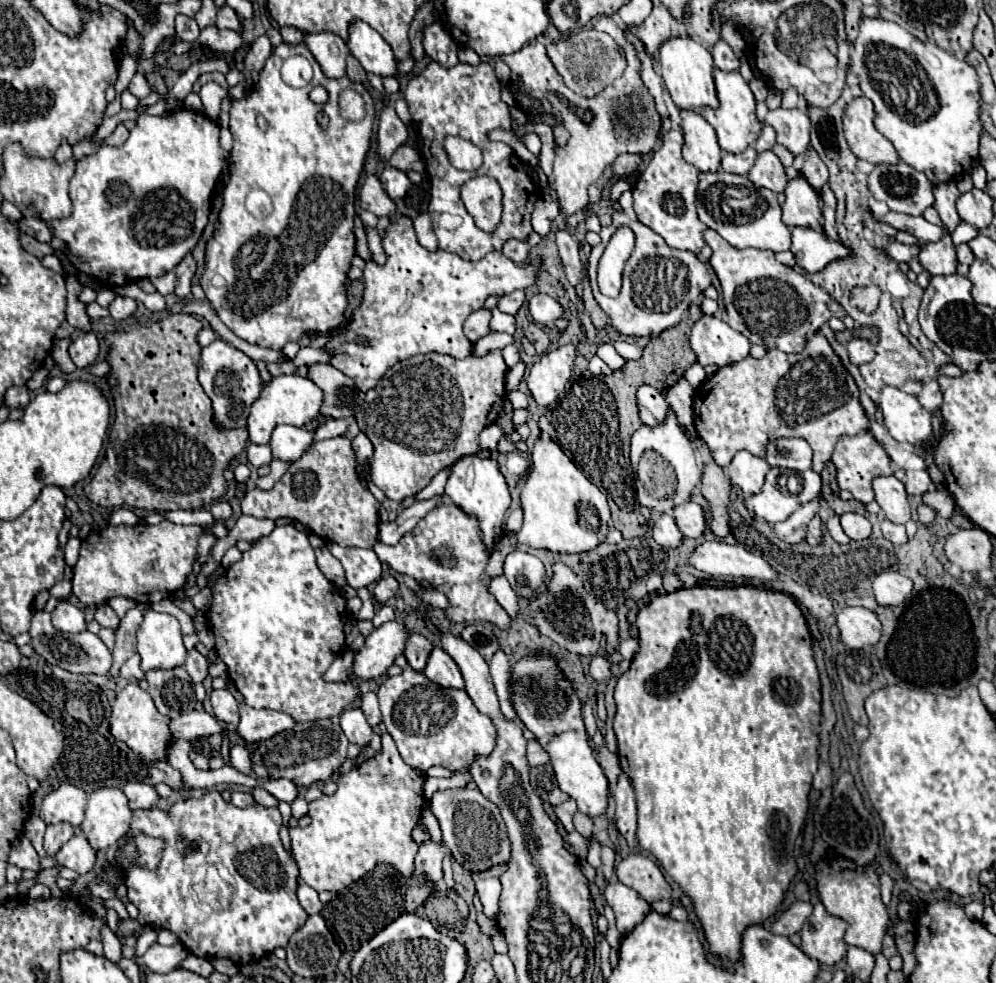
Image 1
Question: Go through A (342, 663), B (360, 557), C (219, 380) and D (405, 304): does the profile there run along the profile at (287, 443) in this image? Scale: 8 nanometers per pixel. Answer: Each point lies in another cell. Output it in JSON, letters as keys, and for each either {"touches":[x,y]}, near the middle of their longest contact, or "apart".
{"A":"apart","B":"apart","C":"apart","D":"apart"}

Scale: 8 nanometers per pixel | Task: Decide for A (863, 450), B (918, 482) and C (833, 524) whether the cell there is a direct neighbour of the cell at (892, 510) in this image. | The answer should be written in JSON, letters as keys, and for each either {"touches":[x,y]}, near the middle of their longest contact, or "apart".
{"A":{"touches":[872,482]},"B":{"touches":[905,489]},"C":"apart"}

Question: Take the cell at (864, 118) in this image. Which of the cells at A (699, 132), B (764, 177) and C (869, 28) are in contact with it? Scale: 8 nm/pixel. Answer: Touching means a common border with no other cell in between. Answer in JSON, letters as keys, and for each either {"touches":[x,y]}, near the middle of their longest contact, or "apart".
{"A":"apart","B":"apart","C":{"touches":[878,129]}}

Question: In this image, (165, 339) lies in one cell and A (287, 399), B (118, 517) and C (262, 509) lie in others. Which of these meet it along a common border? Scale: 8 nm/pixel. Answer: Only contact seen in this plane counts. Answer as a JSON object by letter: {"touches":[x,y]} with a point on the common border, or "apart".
{"A":{"touches":[247,434]},"B":{"touches":[126,506]},"C":"apart"}

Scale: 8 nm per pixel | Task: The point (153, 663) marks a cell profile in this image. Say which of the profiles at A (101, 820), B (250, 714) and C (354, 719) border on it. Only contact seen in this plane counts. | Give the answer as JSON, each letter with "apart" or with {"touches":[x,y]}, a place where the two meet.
{"A":"apart","B":"apart","C":"apart"}

